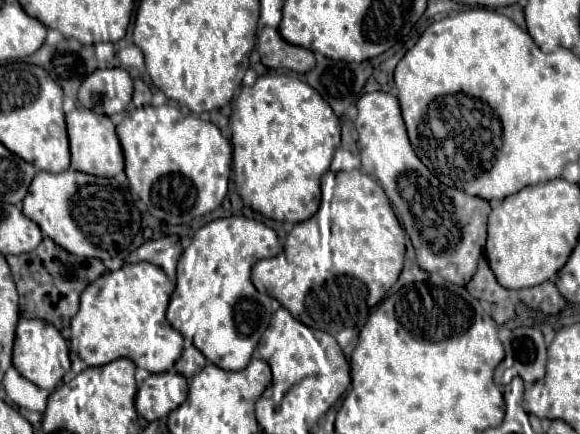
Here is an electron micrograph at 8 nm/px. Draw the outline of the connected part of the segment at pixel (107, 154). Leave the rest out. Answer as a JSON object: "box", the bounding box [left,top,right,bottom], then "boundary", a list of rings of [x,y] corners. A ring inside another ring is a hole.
{"box":[67,107,123,177],"boundary":[[[77,107],[67,115],[67,133],[71,149],[71,169],[97,175],[97,177],[115,177],[123,173],[123,153],[115,133],[115,125],[107,115],[97,115],[85,107]]]}

